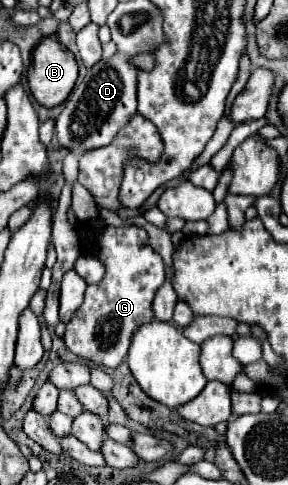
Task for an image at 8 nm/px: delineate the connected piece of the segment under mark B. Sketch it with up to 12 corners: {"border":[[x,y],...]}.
{"border":[[53,38],[33,50],[29,88],[53,108],[77,80],[77,60]]}

